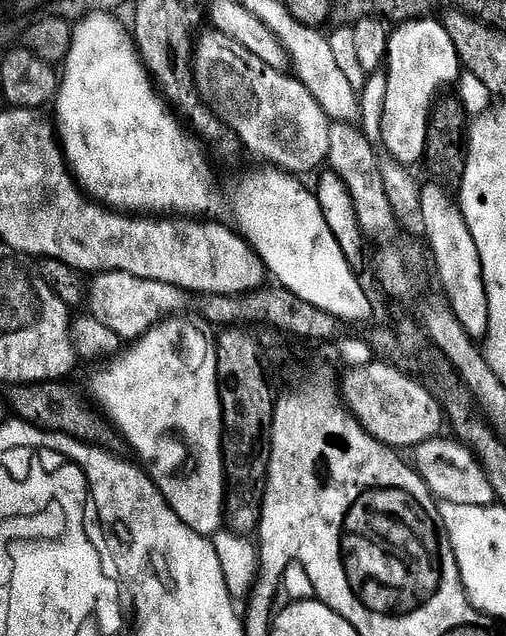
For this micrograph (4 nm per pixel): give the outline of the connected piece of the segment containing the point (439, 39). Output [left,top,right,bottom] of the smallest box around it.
[381,17,464,165]

